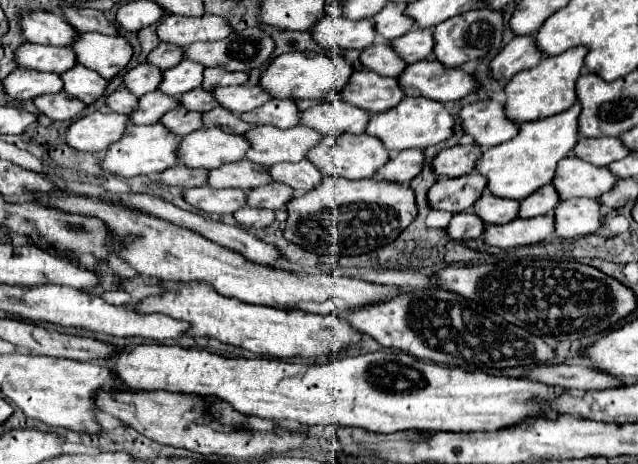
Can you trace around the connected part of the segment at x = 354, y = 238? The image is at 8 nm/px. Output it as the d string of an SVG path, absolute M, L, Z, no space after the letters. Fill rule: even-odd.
M325 177L315 189L303 193L301 197L293 197L287 205L287 221L283 229L283 237L305 251L317 255L361 255L367 251L375 251L391 241L415 219L415 195L407 185L389 183L383 179L343 179L343 177Z

